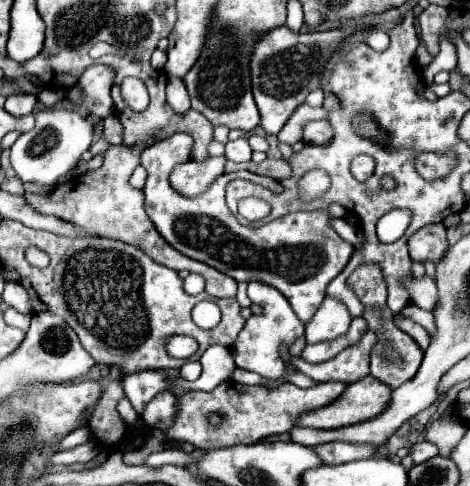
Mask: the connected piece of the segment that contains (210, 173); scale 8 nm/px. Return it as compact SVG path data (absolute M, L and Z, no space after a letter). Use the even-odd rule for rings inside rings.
M210 157L206 165L192 165L192 161L180 163L170 173L170 185L184 197L198 197L224 173L224 161L224 157Z

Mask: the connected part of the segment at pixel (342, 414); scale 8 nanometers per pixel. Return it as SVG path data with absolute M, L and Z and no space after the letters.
M366 375L364 379L348 385L346 391L332 405L326 405L324 409L316 409L312 413L304 413L304 417L298 421L298 425L300 427L318 427L318 429L338 429L338 427L356 425L356 423L378 417L388 407L390 399L392 399L392 387L388 387L386 383L382 383L380 379L376 379L372 375Z

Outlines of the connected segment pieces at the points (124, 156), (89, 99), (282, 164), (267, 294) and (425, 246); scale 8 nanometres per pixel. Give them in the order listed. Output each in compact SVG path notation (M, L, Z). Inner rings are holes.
M110 147L104 155L104 165L96 171L90 171L86 175L74 177L72 181L56 187L50 195L26 195L28 203L38 209L38 213L50 213L56 217L64 217L64 221L72 221L74 225L80 225L84 229L92 229L92 233L108 239L118 239L130 245L140 247L148 257L152 257L156 263L162 263L174 271L188 269L192 273L198 273L206 279L206 293L212 297L236 297L236 281L200 261L194 261L190 257L184 257L176 249L172 249L154 229L152 221L148 221L148 215L144 213L144 193L134 189L128 179L132 171L140 165L140 153L142 147Z
M90 65L78 79L78 83L82 85L86 99L82 103L78 103L78 107L88 113L94 115L98 119L106 119L110 113L114 113L114 103L110 97L110 87L114 83L114 75L116 71L108 65Z
M266 159L262 163L234 163L234 161L226 161L226 173L230 171L238 171L238 169L248 169L248 171L254 171L258 175L268 175L276 181L282 181L282 179L288 179L292 177L292 169L290 165L282 159L282 161L274 161L274 159Z
M250 281L248 283L248 297L252 303L260 303L264 313L252 315L246 321L246 327L240 331L238 341L234 345L234 351L232 351L236 367L246 369L246 371L256 371L258 375L262 375L266 379L288 379L290 383L294 383L298 387L308 387L310 379L304 373L294 371L288 377L288 363L280 357L280 343L290 345L290 343L294 343L296 337L304 335L304 323L296 317L296 313L292 313L290 303L272 285L266 285L260 281Z
M436 223L436 225L418 229L410 237L408 249L410 249L410 257L414 261L434 261L436 263L442 257L444 249L448 249L446 227L442 223Z

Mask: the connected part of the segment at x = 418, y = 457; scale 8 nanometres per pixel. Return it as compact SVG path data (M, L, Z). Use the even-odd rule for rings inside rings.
M422 441L422 443L412 447L412 459L414 459L414 463L424 463L424 461L436 457L436 455L438 455L438 445L434 445L430 441Z

